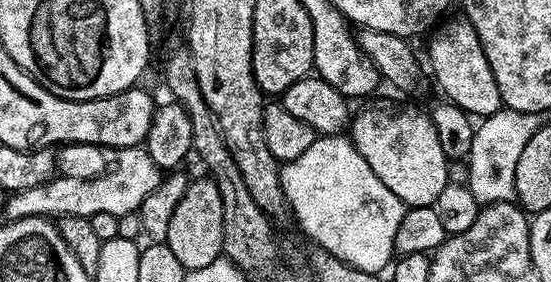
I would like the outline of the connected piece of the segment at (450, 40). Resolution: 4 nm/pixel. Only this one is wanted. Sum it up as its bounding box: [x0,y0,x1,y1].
[429,16,504,119]

